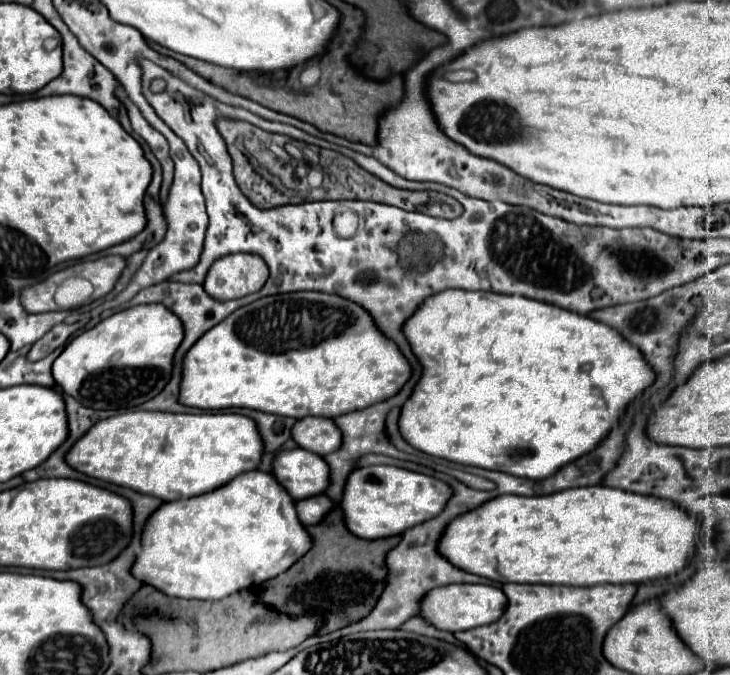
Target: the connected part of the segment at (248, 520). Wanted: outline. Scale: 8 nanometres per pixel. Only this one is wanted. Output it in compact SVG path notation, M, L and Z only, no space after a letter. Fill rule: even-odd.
M263 471L243 473L243 477L235 477L219 493L203 493L203 497L189 497L187 501L165 501L163 509L155 509L143 527L141 547L135 555L131 575L143 585L183 599L223 599L239 589L257 587L287 571L311 549L311 537L293 513L293 505L295 501L277 479Z

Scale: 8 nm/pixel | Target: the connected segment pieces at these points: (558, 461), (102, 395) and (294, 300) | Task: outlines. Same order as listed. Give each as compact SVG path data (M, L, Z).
M445 289L441 293L435 293L415 309L415 313L407 319L407 325L403 325L403 335L407 337L413 353L417 355L419 363L423 365L421 377L417 385L413 387L411 397L403 403L401 415L399 415L399 431L403 439L433 457L441 457L453 463L461 465L473 465L481 469L493 469L493 471L505 471L515 477L527 477L527 479L547 479L551 477L559 467L565 463L575 461L577 457L589 453L599 445L599 441L611 431L615 421L619 421L623 409L627 403L631 403L645 387L649 387L655 381L653 369L647 365L647 361L639 355L639 349L625 341L615 329L607 329L605 323L599 323L587 315L579 315L543 301L527 299L523 295L499 295L491 291L463 291L463 289Z
M161 303L129 307L77 335L51 365L55 383L91 409L133 409L153 399L171 379L173 355L183 341L181 321Z
M299 291L253 301L203 333L183 357L179 403L197 409L247 407L293 419L307 415L333 419L393 397L409 375L411 367L397 345L379 333L363 307L339 295Z

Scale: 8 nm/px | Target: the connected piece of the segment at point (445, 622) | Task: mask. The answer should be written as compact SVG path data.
M445 585L443 589L431 589L427 597L423 597L423 613L419 613L421 619L425 619L429 625L441 631L467 631L473 627L489 625L497 621L507 605L507 597L501 589L491 585Z

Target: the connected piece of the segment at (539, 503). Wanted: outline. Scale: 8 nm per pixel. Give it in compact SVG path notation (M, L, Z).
M605 485L565 489L541 497L503 495L487 501L471 513L461 513L447 533L439 537L439 553L459 569L499 583L545 583L545 585L599 585L599 583L641 583L681 571L687 565L693 545L699 543L699 521L677 505L659 497L619 491Z

